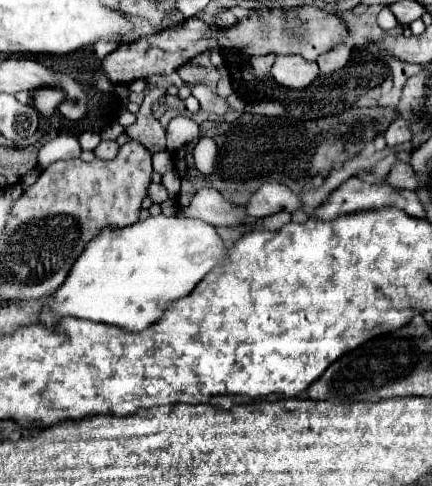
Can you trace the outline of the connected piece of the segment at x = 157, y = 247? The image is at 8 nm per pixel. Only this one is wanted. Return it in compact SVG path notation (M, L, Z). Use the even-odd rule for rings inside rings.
M147 217L145 221L137 221L125 229L105 229L99 237L93 239L71 267L71 275L67 275L65 283L59 291L53 293L53 299L41 313L41 321L45 325L53 325L63 315L73 315L81 319L89 319L95 323L105 323L113 327L121 327L127 331L143 331L151 323L155 323L163 309L193 291L193 287L215 267L223 265L227 257L227 247L219 237L217 229L201 219L189 217Z

